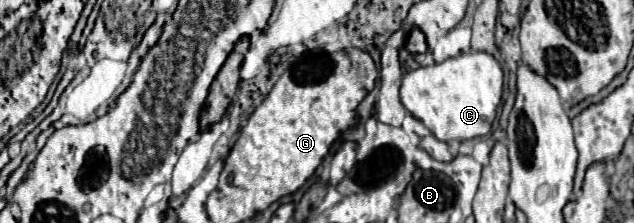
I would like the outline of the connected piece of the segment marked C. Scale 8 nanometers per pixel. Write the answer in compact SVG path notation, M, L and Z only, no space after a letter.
M463 53L459 57L419 67L405 73L401 83L401 103L417 117L439 141L465 141L483 137L491 131L503 95L503 71L489 53Z

